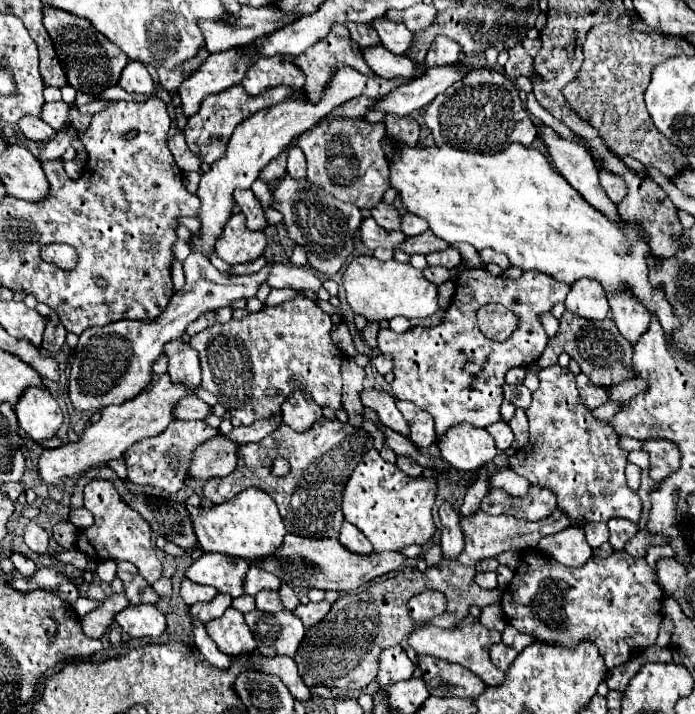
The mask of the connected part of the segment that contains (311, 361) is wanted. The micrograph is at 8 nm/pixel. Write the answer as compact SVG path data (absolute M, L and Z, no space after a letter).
M296 296L278 306L264 306L240 320L214 324L190 338L202 364L202 388L224 402L228 414L250 426L254 420L272 418L284 398L294 390L312 392L318 406L342 408L340 364L344 354L330 338L332 320L306 296Z

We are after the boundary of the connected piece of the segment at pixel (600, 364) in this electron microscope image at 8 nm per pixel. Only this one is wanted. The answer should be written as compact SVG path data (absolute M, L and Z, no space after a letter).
M566 310L560 318L558 334L550 338L546 350L542 352L542 356L538 360L538 366L548 368L548 366L556 364L556 360L562 352L566 352L572 360L576 360L580 364L582 372L598 386L612 386L612 384L620 384L624 380L636 378L636 372L632 370L634 346L618 332L612 318L588 320L588 318L580 318L578 314L572 314Z

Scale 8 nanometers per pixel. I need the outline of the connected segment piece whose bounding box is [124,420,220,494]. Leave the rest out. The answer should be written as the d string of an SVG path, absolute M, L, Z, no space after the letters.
M174 420L168 424L168 428L164 432L160 432L158 436L140 440L136 444L132 444L126 452L126 466L128 466L128 480L138 484L138 486L154 486L154 488L162 488L168 494L176 494L184 482L192 480L192 476L188 474L190 462L192 462L192 452L216 438L220 432L218 428L208 426L204 420Z

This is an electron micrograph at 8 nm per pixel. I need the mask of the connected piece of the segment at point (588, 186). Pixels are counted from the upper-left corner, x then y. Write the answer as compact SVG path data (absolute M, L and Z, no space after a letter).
M542 126L540 138L544 140L544 144L546 144L546 148L548 148L550 156L552 156L552 162L554 162L556 170L568 180L568 184L572 184L572 188L576 188L576 190L582 194L582 198L584 198L592 208L600 210L606 218L618 222L620 216L618 216L616 204L610 202L610 198L606 196L604 188L602 188L600 182L598 182L598 168L596 168L596 162L592 160L592 156L590 156L582 146L578 146L578 144L574 144L574 142L568 142L568 140L562 140L562 138L560 138L552 128L548 128L548 126Z

